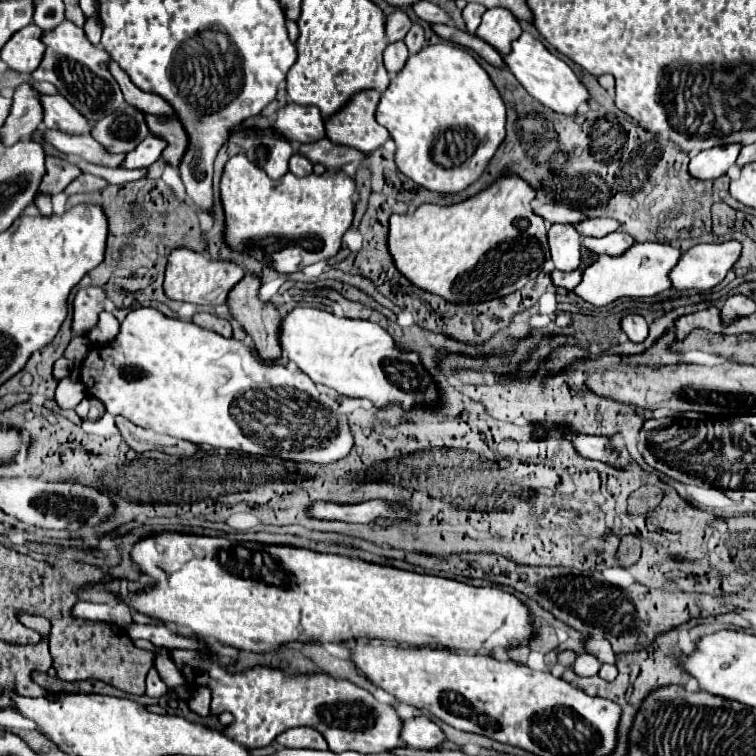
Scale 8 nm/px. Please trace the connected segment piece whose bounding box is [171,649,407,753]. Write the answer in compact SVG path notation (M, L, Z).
M185 649L171 651L171 659L189 685L205 685L211 689L213 715L219 715L221 711L233 713L235 723L229 725L225 733L251 749L267 747L279 733L301 725L317 729L333 753L385 753L397 747L407 747L405 741L401 741L403 721L395 713L395 707L377 701L369 691L351 681L339 681L329 675L287 677L283 671L269 667L253 667L245 673L231 675L221 667L221 661L215 663L207 655Z

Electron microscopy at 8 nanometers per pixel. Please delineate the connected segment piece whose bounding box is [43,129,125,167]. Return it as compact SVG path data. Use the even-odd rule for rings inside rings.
M43 129L43 141L53 145L57 151L85 159L89 163L105 165L105 167L119 167L125 155L113 155L107 153L91 135L77 135L77 133L63 133L63 131L53 131L53 129Z

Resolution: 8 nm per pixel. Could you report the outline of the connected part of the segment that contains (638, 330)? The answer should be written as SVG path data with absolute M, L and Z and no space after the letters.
M627 315L621 323L625 335L633 341L633 343L643 343L649 335L649 325L641 315Z

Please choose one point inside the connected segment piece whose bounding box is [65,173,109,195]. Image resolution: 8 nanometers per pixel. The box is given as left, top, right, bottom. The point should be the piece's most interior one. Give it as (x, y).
(84, 183)

